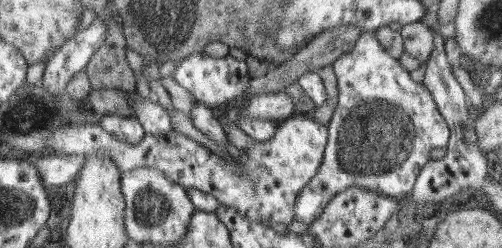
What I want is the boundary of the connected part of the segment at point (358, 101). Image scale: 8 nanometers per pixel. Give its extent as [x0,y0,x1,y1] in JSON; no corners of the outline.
[295,33,447,224]

